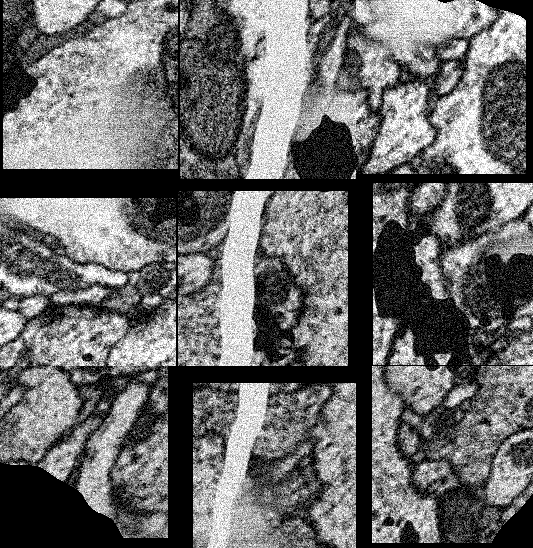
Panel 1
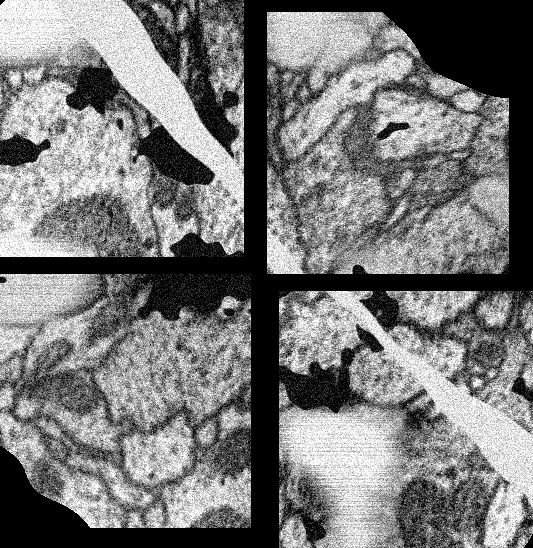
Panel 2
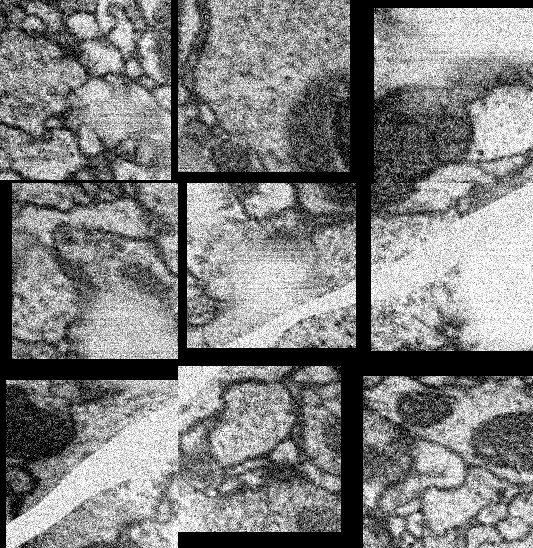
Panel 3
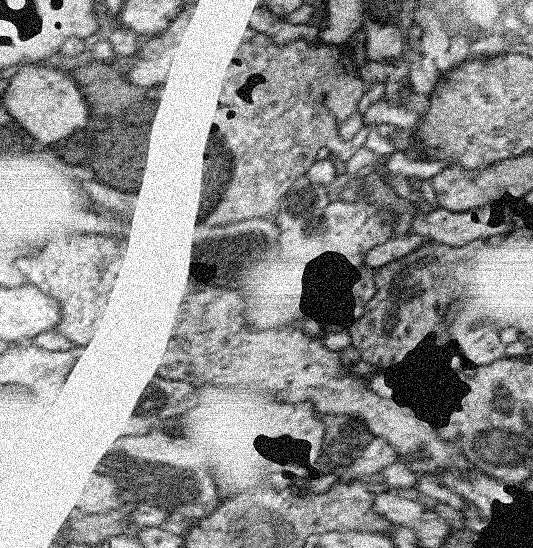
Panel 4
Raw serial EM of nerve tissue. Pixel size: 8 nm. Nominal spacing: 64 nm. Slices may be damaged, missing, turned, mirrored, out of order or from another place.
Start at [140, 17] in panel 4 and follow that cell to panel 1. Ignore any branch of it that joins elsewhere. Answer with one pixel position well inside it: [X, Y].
[68, 4]

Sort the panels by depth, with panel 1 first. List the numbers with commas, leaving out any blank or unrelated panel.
1, 2, 3, 4

